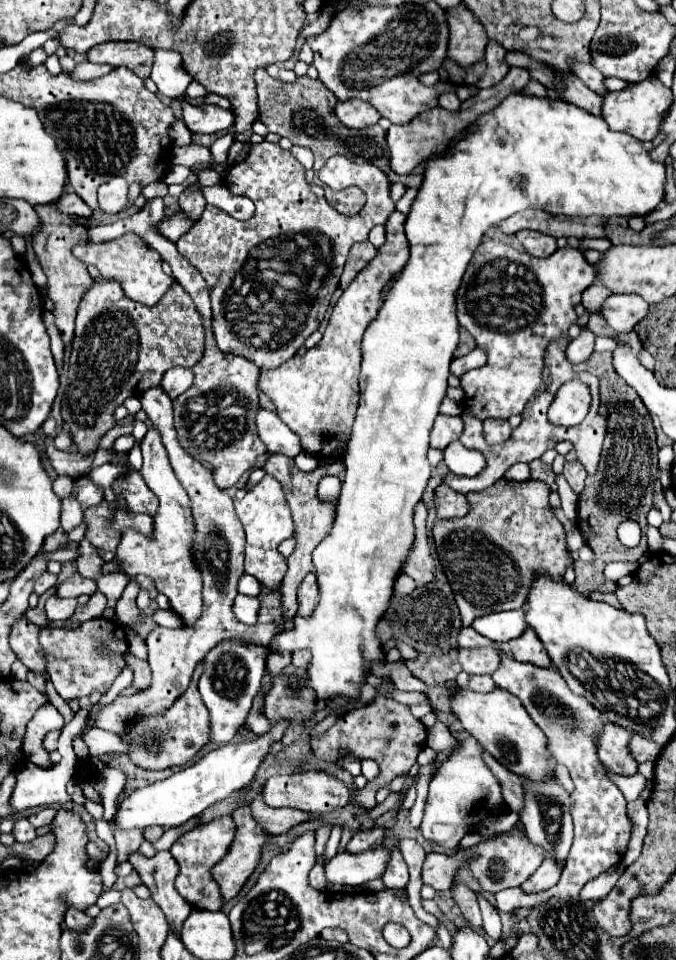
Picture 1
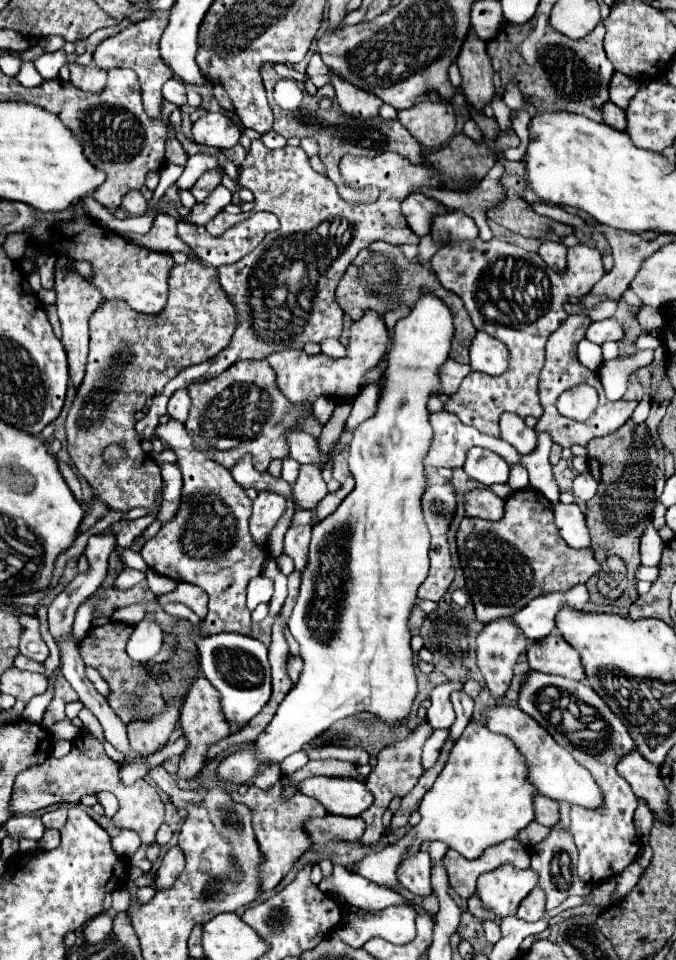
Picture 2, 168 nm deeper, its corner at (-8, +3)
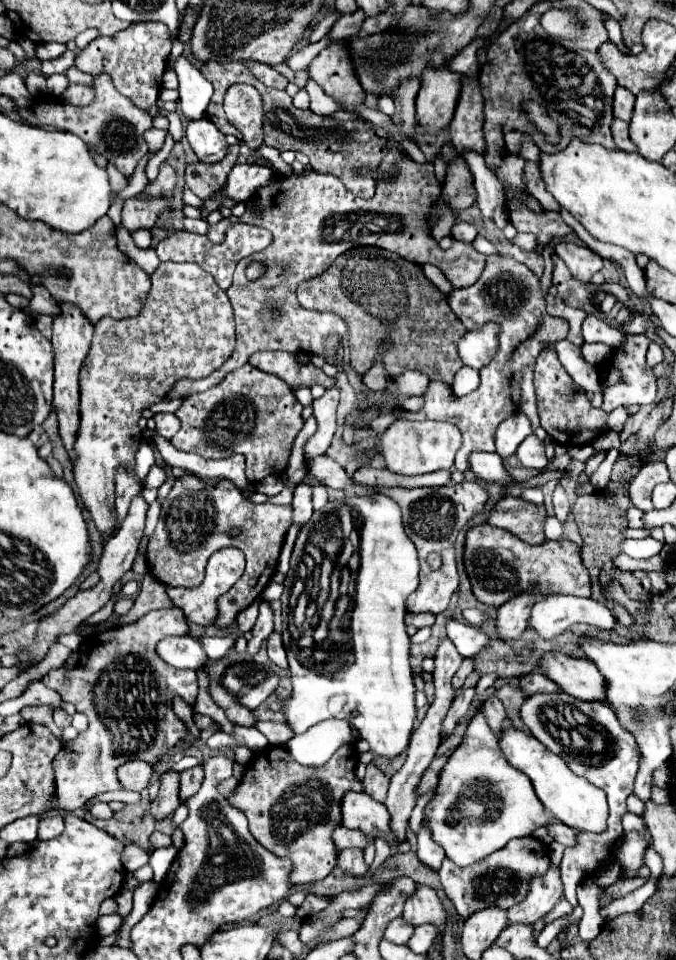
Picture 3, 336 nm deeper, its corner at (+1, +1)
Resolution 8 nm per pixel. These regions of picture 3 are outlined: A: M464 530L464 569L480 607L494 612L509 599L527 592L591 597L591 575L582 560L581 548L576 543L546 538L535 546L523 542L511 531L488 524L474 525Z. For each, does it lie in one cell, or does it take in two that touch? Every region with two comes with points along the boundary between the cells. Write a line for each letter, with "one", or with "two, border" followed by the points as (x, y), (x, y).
A: one

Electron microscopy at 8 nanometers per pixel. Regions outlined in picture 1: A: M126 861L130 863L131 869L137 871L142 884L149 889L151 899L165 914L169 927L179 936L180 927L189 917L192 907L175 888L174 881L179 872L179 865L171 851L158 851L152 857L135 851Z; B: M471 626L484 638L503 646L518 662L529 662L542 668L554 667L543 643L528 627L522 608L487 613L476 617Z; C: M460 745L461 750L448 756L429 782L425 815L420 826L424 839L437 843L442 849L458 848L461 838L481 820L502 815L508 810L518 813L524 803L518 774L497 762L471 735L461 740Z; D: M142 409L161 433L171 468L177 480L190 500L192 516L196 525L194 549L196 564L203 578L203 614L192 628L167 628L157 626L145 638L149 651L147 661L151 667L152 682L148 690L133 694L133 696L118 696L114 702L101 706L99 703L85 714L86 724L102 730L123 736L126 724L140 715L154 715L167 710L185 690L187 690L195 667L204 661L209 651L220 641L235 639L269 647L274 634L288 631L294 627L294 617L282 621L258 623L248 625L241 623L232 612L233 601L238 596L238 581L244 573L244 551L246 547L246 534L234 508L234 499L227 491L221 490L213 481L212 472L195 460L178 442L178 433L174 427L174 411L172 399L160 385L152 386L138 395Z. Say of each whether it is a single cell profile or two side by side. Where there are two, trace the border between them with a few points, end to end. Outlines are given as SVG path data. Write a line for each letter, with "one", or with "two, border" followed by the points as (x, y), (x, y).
A: one
B: two, border (527, 626), (518, 636), (508, 639), (503, 645)
C: two, border (483, 750), (481, 752), (481, 759), (498, 782), (502, 800), (509, 809)
D: one

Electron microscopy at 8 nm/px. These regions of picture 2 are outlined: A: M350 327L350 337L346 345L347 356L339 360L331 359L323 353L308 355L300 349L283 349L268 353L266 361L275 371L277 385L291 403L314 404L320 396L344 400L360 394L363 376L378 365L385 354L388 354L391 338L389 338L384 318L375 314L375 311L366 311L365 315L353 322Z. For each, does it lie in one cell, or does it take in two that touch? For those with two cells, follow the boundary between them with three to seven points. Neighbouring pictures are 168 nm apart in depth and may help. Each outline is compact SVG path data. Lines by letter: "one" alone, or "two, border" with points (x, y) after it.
A: one

